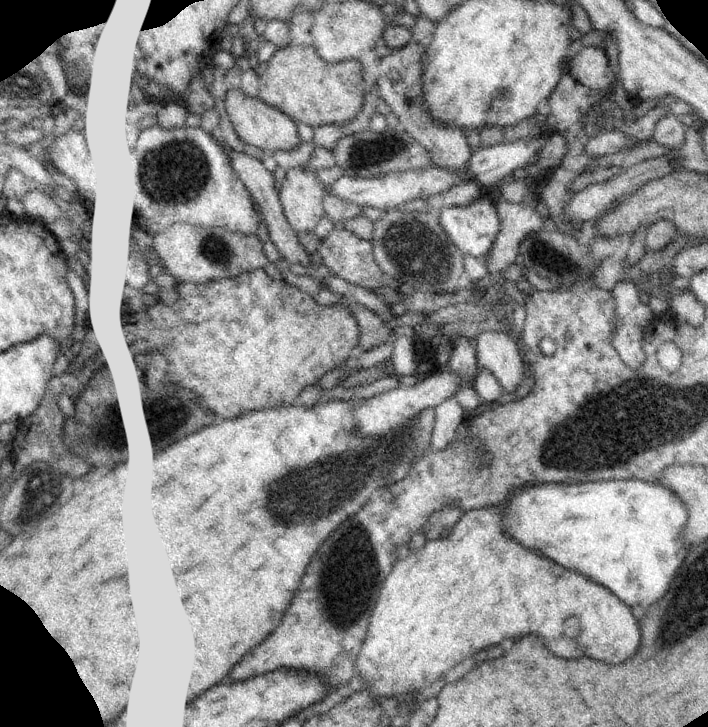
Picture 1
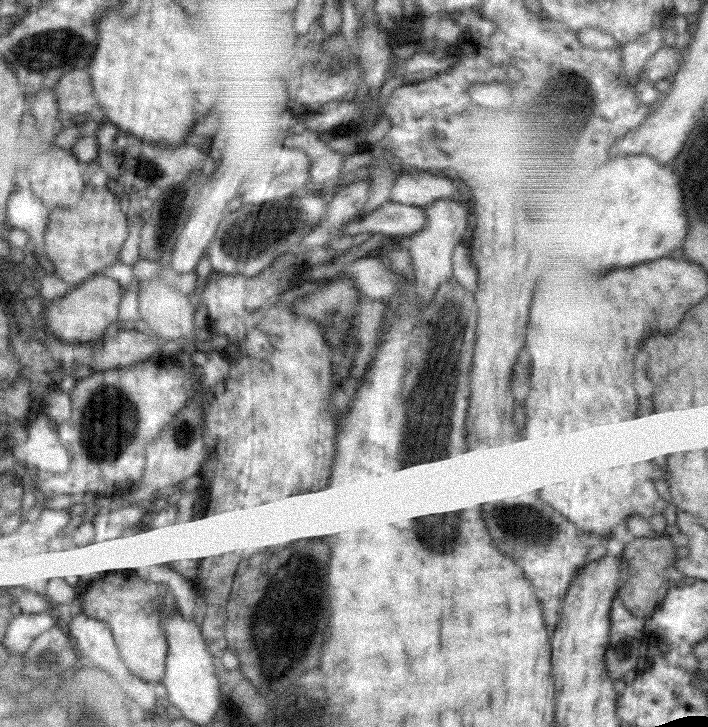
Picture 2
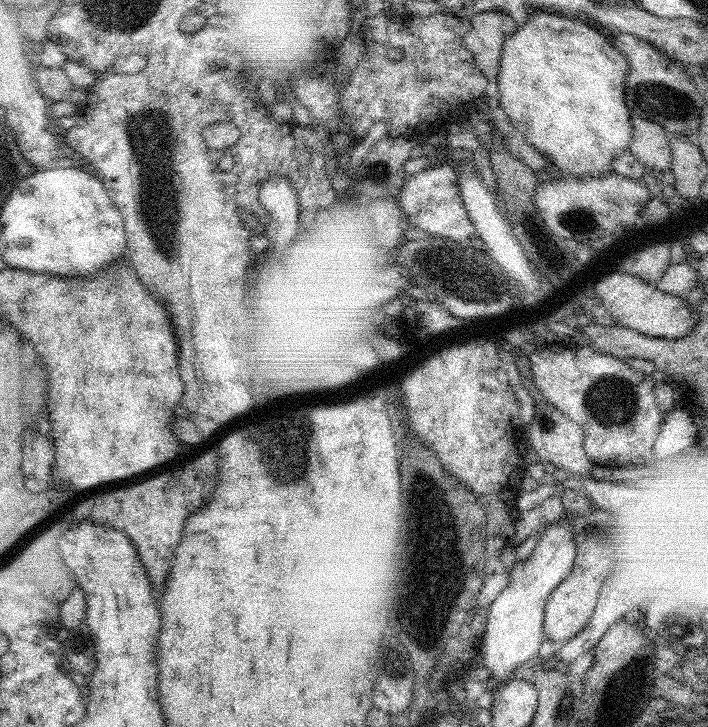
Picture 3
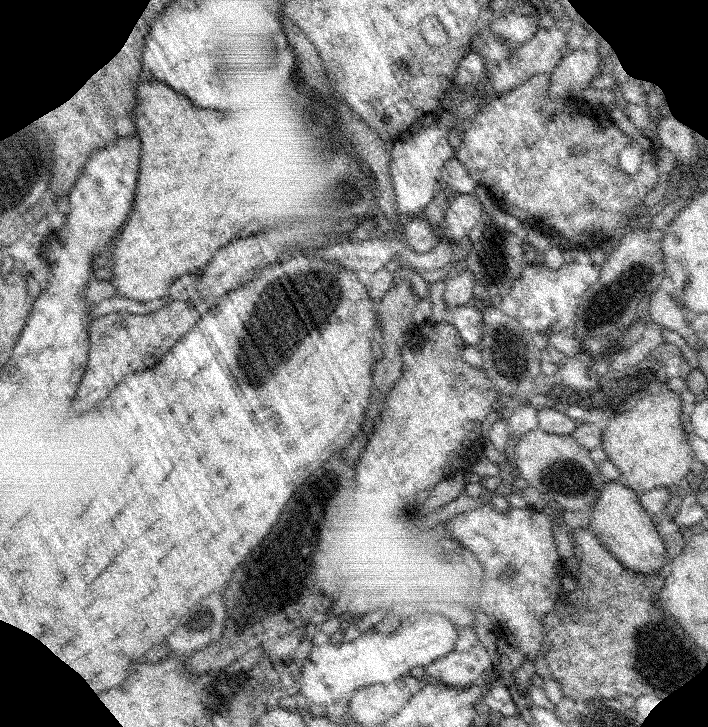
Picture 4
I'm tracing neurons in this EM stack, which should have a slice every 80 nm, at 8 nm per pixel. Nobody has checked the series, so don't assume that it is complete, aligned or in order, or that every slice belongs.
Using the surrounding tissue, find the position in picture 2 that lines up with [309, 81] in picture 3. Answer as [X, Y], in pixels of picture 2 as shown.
[405, 47]

